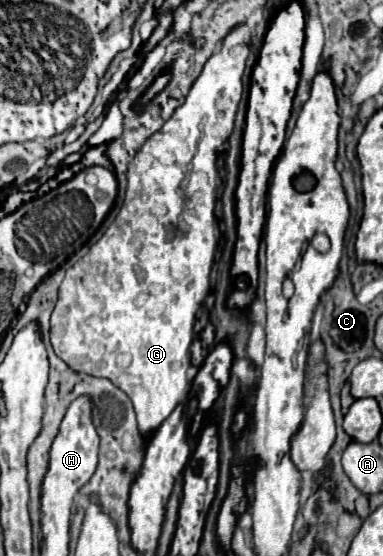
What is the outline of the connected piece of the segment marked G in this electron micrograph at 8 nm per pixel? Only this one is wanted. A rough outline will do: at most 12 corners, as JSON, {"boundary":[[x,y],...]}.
{"boundary":[[236,24],[68,268],[50,342],[138,430],[188,398],[218,246]]}

